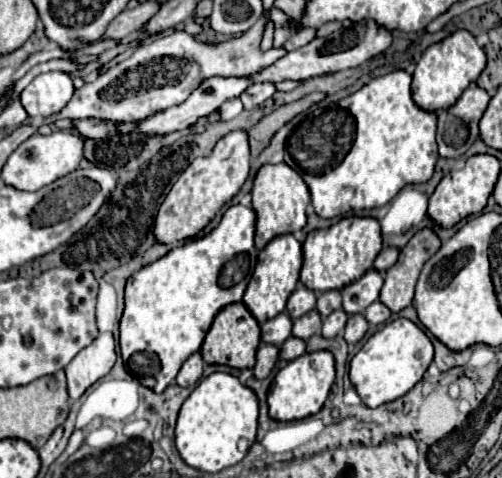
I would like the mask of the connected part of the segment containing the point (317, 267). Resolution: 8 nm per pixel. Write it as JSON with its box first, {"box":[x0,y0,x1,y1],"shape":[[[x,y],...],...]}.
{"box":[301,217,381,293],"shape":[[[343,217],[329,229],[311,231],[303,243],[301,283],[317,293],[343,289],[373,267],[381,251],[381,225],[373,217]]]}

